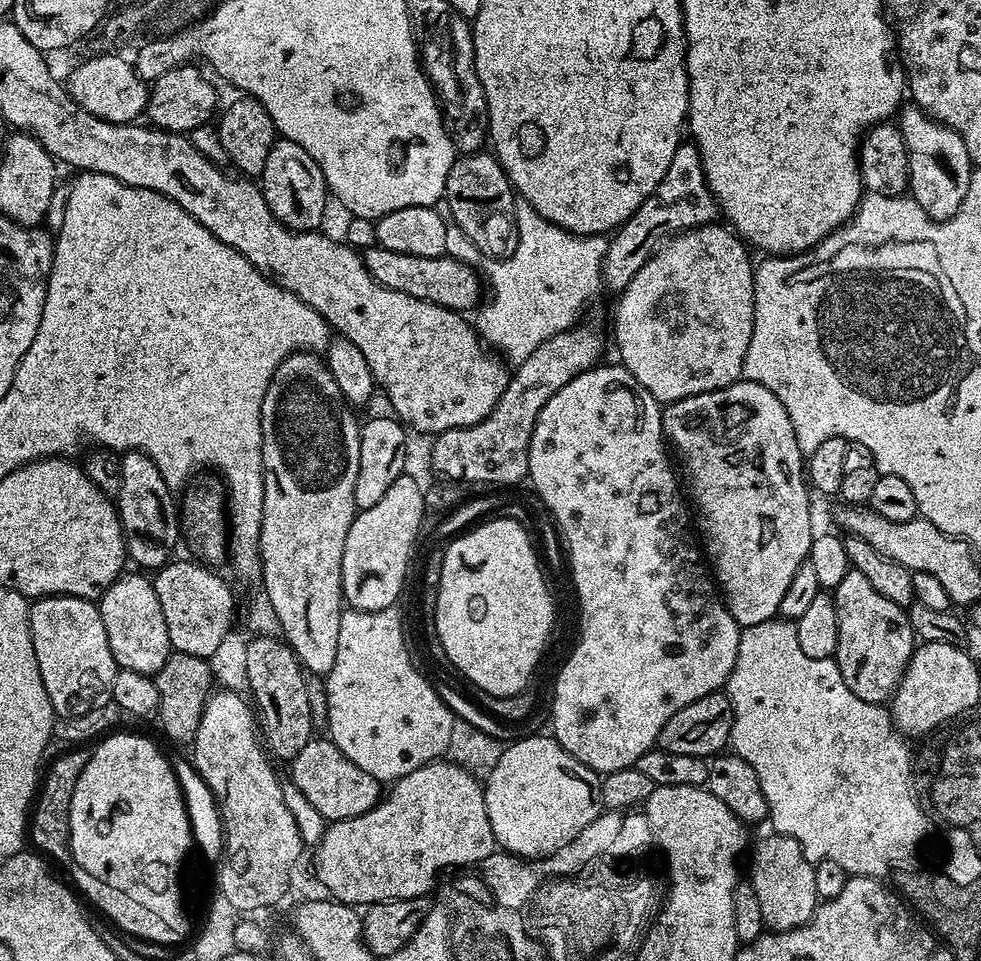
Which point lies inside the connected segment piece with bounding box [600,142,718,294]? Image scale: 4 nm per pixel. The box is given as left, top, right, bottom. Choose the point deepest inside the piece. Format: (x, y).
(683, 200)

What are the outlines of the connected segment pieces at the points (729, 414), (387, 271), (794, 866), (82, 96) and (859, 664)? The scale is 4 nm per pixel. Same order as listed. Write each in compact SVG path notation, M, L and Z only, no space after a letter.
M741 378L722 390L714 390L706 394L694 394L690 398L676 400L663 409L662 415L667 443L670 445L678 464L678 459L680 459L680 464L684 467L685 477L683 476L683 479L686 481L687 495L690 497L694 508L694 503L696 503L696 508L700 511L700 532L704 535L702 552L710 565L711 575L718 585L719 595L728 607L728 613L732 615L734 622L740 625L741 629L758 626L762 622L773 619L779 613L782 606L782 597L786 595L786 590L790 590L790 582L794 578L794 574L807 561L814 535L812 504L808 501L810 485L806 479L806 456L805 453L800 451L798 438L794 438L794 426L790 426L790 414L786 414L786 406L782 406L782 402L778 402L778 398L774 394L770 394L770 390L766 390L766 386L762 386L753 380Z
M379 246L363 249L362 255L368 273L390 290L410 294L410 298L434 302L438 306L449 308L451 312L461 314L467 313L467 308L475 309L481 303L482 276L472 269L471 263L455 260L447 254L438 258L414 258L414 254L394 254L394 250Z
M771 834L751 849L752 869L747 879L754 886L754 895L762 909L765 929L785 932L802 926L814 915L818 897L814 890L814 864L806 858L802 846L789 836Z
M92 56L84 60L66 79L66 87L72 100L90 114L102 118L111 124L130 124L139 121L145 115L148 106L149 85L136 73L136 65L131 59L123 60L120 56Z
M849 570L846 578L834 589L838 610L838 650L835 662L842 674L842 682L862 702L887 705L904 676L914 651L912 623L905 609L890 598L882 598L866 574Z

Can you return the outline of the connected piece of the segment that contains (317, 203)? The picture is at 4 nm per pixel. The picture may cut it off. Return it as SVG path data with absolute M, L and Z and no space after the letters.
M283 138L277 139L270 154L266 154L266 166L262 166L258 183L274 218L278 218L278 222L286 225L291 232L314 232L321 227L330 201L328 184L318 162L314 162L302 146Z

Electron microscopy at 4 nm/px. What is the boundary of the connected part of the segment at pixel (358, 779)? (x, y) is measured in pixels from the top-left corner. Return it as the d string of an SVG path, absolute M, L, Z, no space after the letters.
M313 738L306 742L306 746L302 746L302 750L298 750L298 754L290 762L290 778L294 786L302 790L302 795L313 804L318 814L324 816L325 821L345 820L358 814L366 814L366 810L379 804L382 799L381 781L366 774L366 770L359 766L354 766L354 762L350 762L350 758L346 758L346 754L342 754L342 750L338 750L331 739L323 739Z

